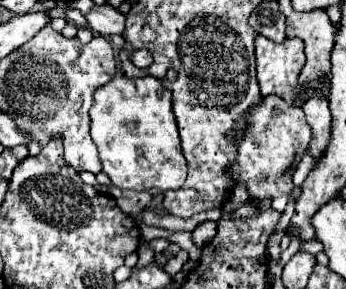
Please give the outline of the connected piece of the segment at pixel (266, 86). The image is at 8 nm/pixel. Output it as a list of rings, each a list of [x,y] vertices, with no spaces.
[[[257,36],[255,58],[261,96],[277,94],[293,104],[295,92],[299,90],[299,72],[305,64],[303,42],[287,38],[285,42],[275,44],[265,36]]]

